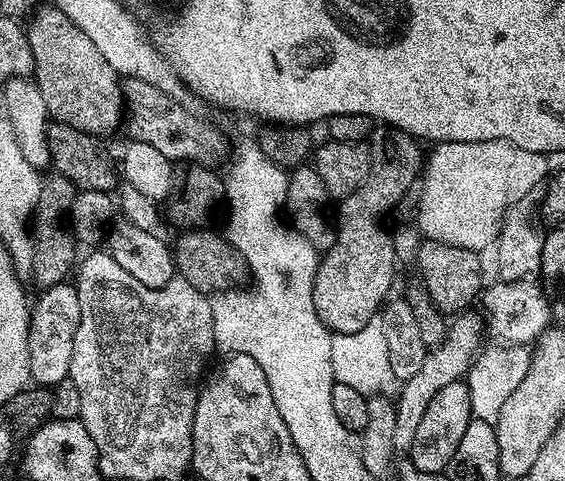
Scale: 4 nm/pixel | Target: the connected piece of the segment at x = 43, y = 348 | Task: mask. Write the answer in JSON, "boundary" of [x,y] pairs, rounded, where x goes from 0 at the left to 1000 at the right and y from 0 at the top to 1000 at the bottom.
{"boundary":[[[120,584],[81,595],[51,655],[51,784],[67,805],[92,807],[120,786],[126,732],[133,732],[133,690],[140,682],[140,615],[135,593]]]}

